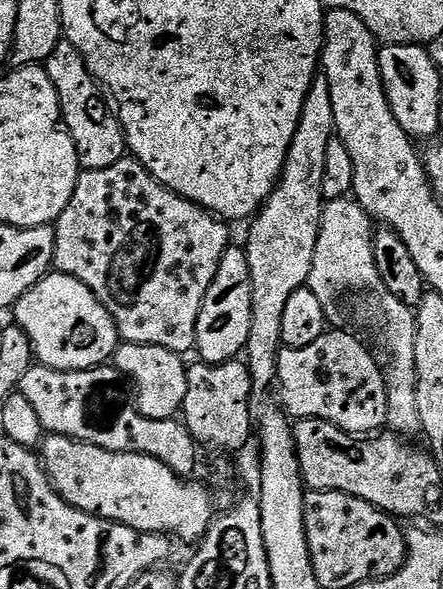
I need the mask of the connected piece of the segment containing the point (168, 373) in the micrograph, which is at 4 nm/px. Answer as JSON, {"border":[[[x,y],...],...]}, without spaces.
{"border":[[[118,343],[113,353],[112,363],[121,371],[121,375],[129,381],[135,393],[135,403],[141,414],[148,420],[172,420],[180,413],[183,402],[187,398],[186,361],[178,353],[167,350],[163,346],[147,346],[146,344]]]}

